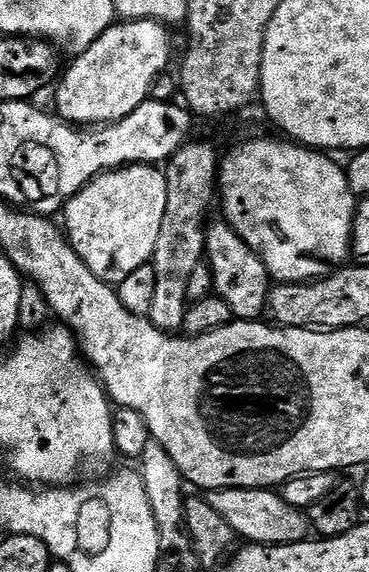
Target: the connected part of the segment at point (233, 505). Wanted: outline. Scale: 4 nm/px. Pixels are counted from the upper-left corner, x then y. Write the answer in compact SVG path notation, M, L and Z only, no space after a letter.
M275 489L213 490L207 495L206 501L245 543L258 546L292 546L309 537L310 522L305 511L291 506Z

